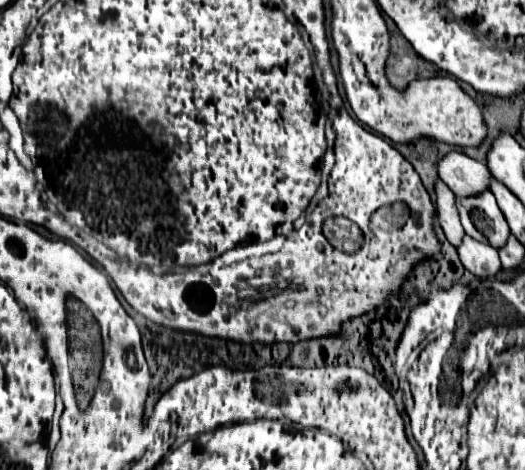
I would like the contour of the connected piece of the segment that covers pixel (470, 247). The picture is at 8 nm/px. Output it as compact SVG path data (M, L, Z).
M463 236L461 244L457 246L461 264L477 274L477 278L485 278L485 276L495 276L501 270L501 262L499 262L499 254L493 246L477 242L471 236Z

